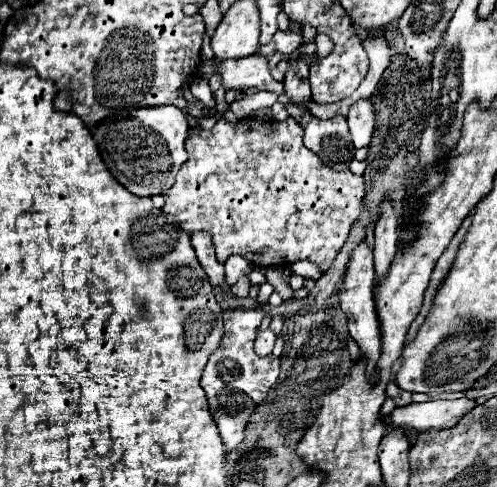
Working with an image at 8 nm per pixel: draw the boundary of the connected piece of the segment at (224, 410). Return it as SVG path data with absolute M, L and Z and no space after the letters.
M262 303L250 309L232 309L232 311L222 311L224 319L224 337L218 345L218 349L210 355L210 361L204 369L202 375L202 389L206 391L210 413L216 421L216 427L220 431L222 443L228 449L236 449L246 435L246 425L258 405L266 401L266 395L270 387L276 383L278 373L280 373L280 359L274 355L260 357L252 343L260 331L260 323L266 315L266 309Z

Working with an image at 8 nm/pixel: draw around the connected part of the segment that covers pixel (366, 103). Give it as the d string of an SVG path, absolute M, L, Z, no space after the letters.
M360 99L360 103L354 103L346 119L348 119L354 149L366 147L374 131L374 109L372 109L370 99Z

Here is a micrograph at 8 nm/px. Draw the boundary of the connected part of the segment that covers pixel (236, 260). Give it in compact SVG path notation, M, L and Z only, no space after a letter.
M230 255L230 257L226 259L226 263L224 263L224 269L226 269L226 285L234 285L240 277L248 275L248 273L254 269L254 265L248 263L248 261L246 261L244 257L240 257L240 255Z

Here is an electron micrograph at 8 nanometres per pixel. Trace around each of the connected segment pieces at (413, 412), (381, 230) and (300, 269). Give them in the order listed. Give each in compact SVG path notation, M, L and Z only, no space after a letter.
M460 397L452 401L434 399L426 403L410 403L406 407L396 407L392 411L390 425L402 431L430 431L430 429L450 429L462 419L476 403Z
M390 203L382 205L382 215L376 223L374 235L376 235L374 269L376 269L376 275L386 277L390 263L396 255L396 245L398 245L398 217Z
M296 261L290 265L290 269L296 273L296 275L302 275L302 277L310 277L310 279L318 279L322 275L320 269L316 269L312 263L306 263L306 261Z

